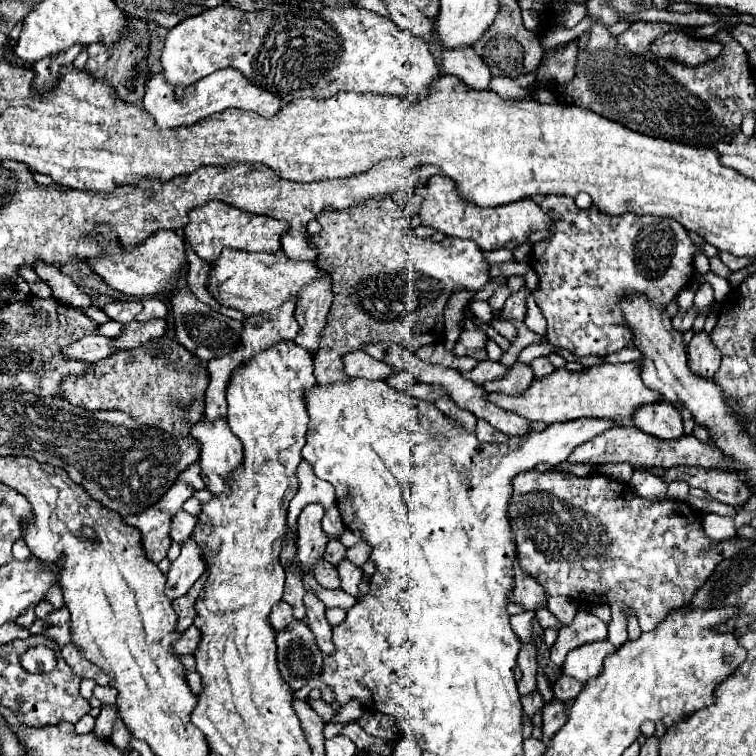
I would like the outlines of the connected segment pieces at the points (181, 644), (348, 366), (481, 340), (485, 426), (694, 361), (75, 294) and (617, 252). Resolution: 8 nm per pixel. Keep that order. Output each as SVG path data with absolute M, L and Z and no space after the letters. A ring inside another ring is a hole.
M191 625L187 631L183 631L183 637L175 643L177 655L195 655L195 649L199 645L199 629Z
M353 351L347 357L343 357L343 361L345 361L345 371L351 377L363 377L369 381L387 381L397 373L395 367L391 367L383 361L371 359L363 351Z
M480 326L474 331L463 330L459 335L457 345L455 345L455 355L467 355L467 357L475 357L477 361L483 361L483 359L487 359L485 357L487 340L487 335Z
M483 419L477 421L477 429L475 429L475 433L477 433L477 437L479 437L481 441L495 441L495 443L503 443L503 441L507 441L507 435L505 435L505 433L499 433L493 425L489 425L489 423L483 421Z
M703 331L693 335L693 339L687 347L687 357L689 357L689 369L695 371L703 379L713 379L713 375L721 363L719 349L711 343L709 335Z
M35 265L35 273L51 287L53 297L59 299L65 305L73 307L93 307L93 297L81 291L67 275L63 275L57 267L53 265Z
M549 195L541 201L541 209L551 217L553 235L533 245L531 263L539 275L539 287L533 291L535 303L547 319L547 339L555 347L563 347L579 357L585 355L609 355L629 345L633 331L623 321L621 303L629 297L645 297L649 303L669 305L677 293L693 279L693 253L695 245L689 239L683 225L665 217L633 215L625 213L609 217L597 211L597 207L577 209L571 197Z

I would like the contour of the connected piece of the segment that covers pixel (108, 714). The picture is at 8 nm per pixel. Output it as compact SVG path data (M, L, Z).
M105 705L97 717L97 723L95 723L95 737L97 739L103 739L103 741L109 741L111 739L111 731L113 731L113 725L115 721L119 719L119 707L117 705Z

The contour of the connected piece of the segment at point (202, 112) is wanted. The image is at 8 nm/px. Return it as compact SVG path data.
M221 69L215 71L191 87L185 89L185 95L181 99L175 97L173 85L163 81L161 73L149 73L145 81L145 97L143 97L143 109L155 119L155 125L159 129L179 129L179 127L191 127L205 117L225 111L229 107L245 109L245 111L255 111L261 117L273 117L281 109L281 99L261 87L255 87L251 81L247 81L237 69Z

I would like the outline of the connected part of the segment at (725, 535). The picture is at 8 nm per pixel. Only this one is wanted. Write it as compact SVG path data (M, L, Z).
M703 515L703 529L705 529L705 535L713 541L729 541L737 535L737 529L733 525L733 517Z

